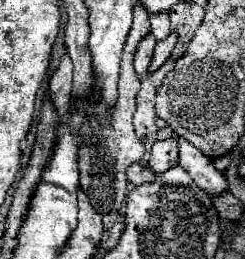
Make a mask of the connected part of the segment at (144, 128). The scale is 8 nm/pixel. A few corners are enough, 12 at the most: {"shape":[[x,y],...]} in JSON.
{"shape":[[169,58],[159,70],[141,80],[133,116],[139,138],[153,136],[155,92],[175,66]]}

